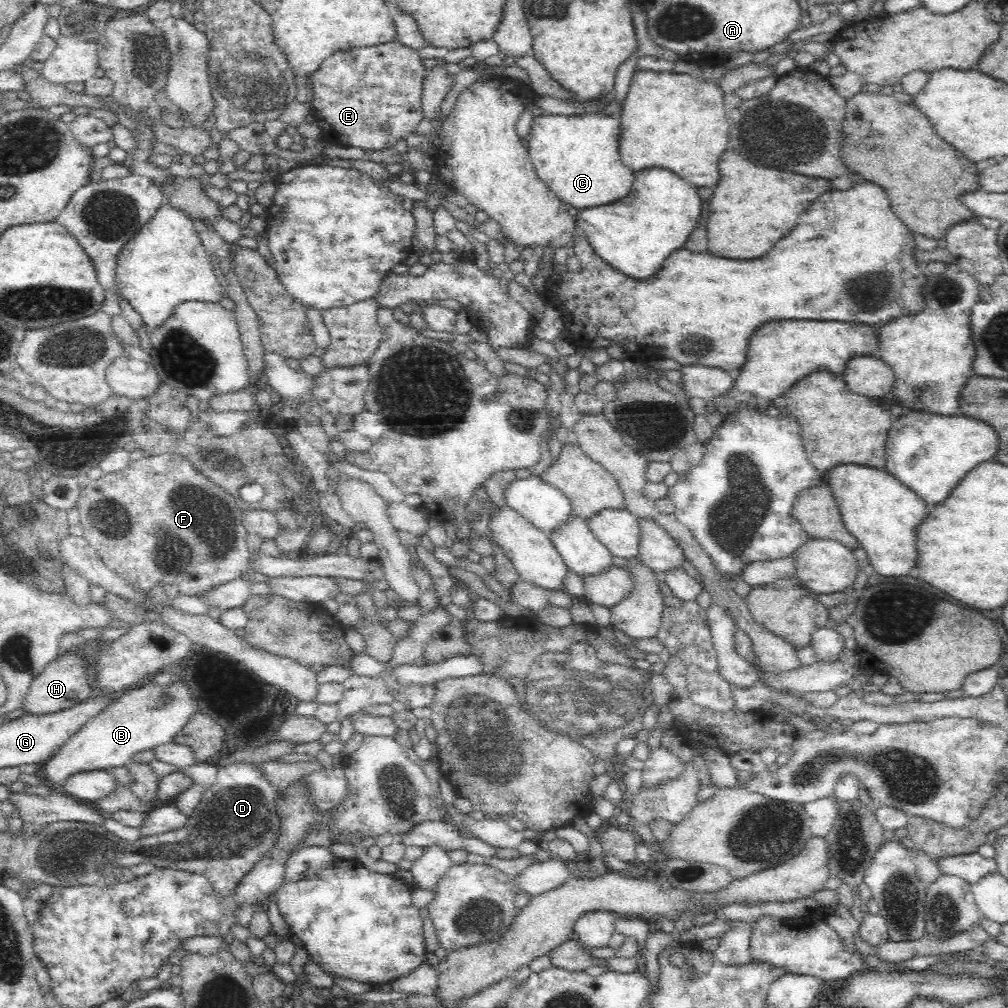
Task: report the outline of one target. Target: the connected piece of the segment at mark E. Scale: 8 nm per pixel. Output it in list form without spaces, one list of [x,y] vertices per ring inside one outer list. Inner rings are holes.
[[[394,40],[386,44],[354,48],[336,52],[328,56],[318,72],[310,76],[314,98],[311,114],[316,120],[317,129],[322,132],[327,142],[337,142],[366,150],[384,150],[392,147],[398,140],[405,139],[414,132],[423,117],[421,96],[428,69],[422,64],[418,51]]]

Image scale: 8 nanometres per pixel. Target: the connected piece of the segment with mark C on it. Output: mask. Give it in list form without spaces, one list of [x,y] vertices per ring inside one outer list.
[[[600,111],[580,115],[540,115],[533,118],[527,153],[538,178],[559,200],[578,211],[604,207],[624,199],[632,190],[635,171],[621,159],[621,123]]]

